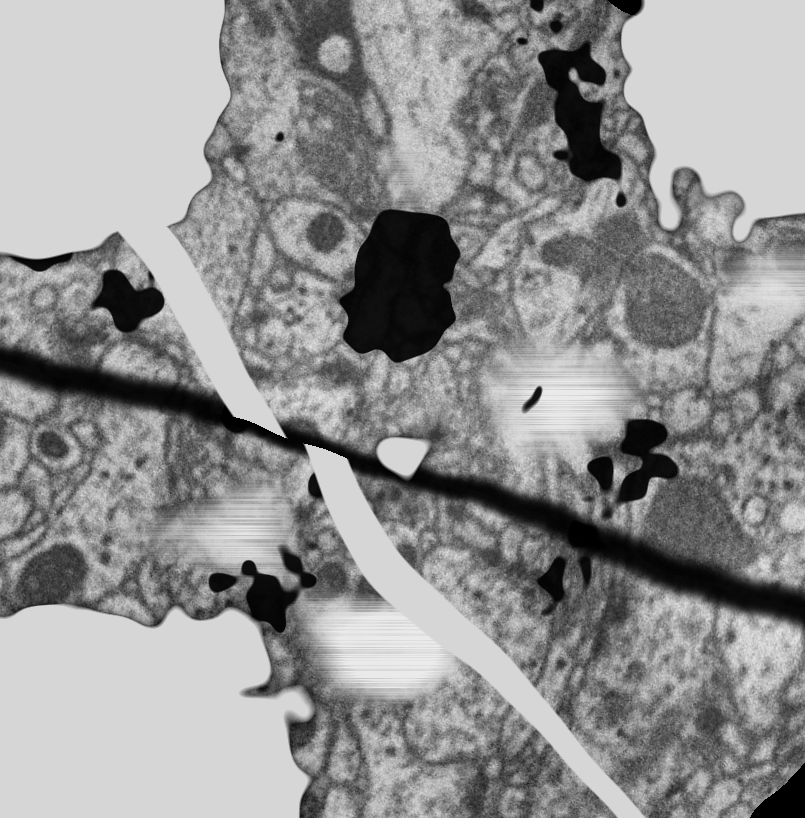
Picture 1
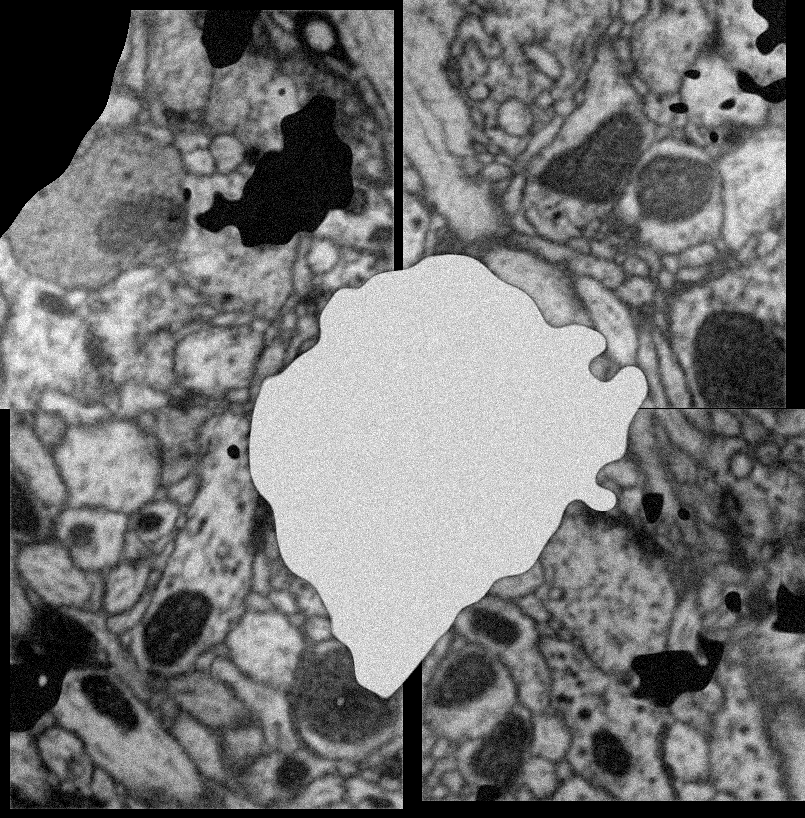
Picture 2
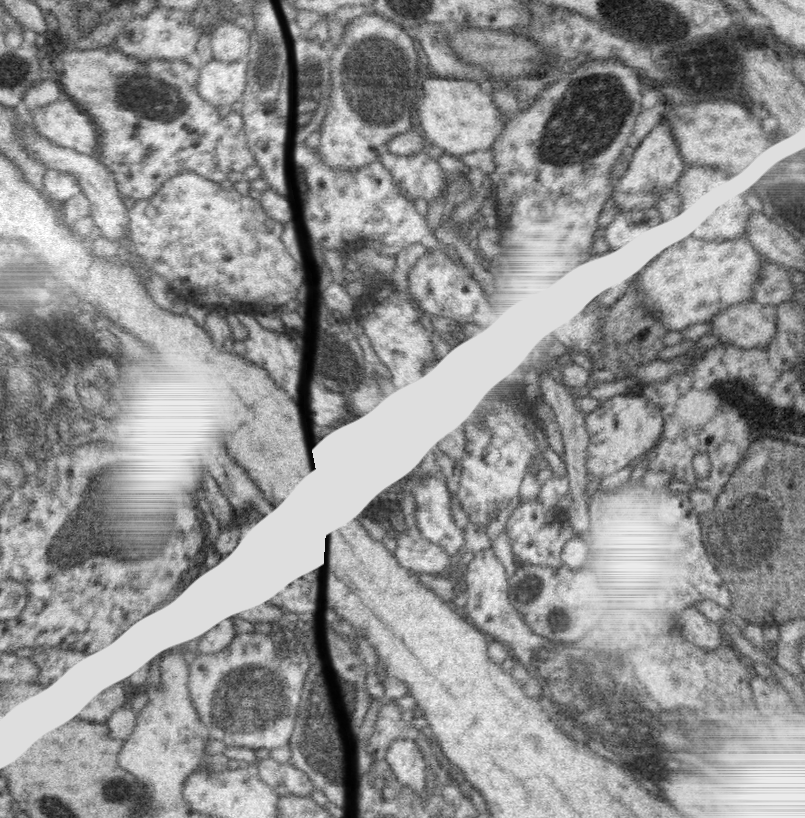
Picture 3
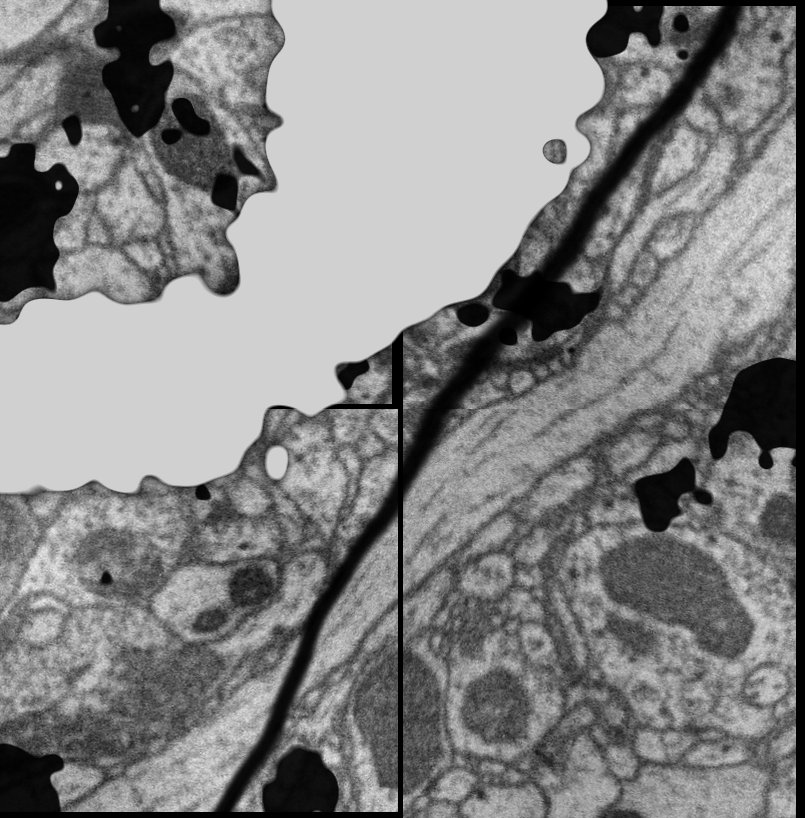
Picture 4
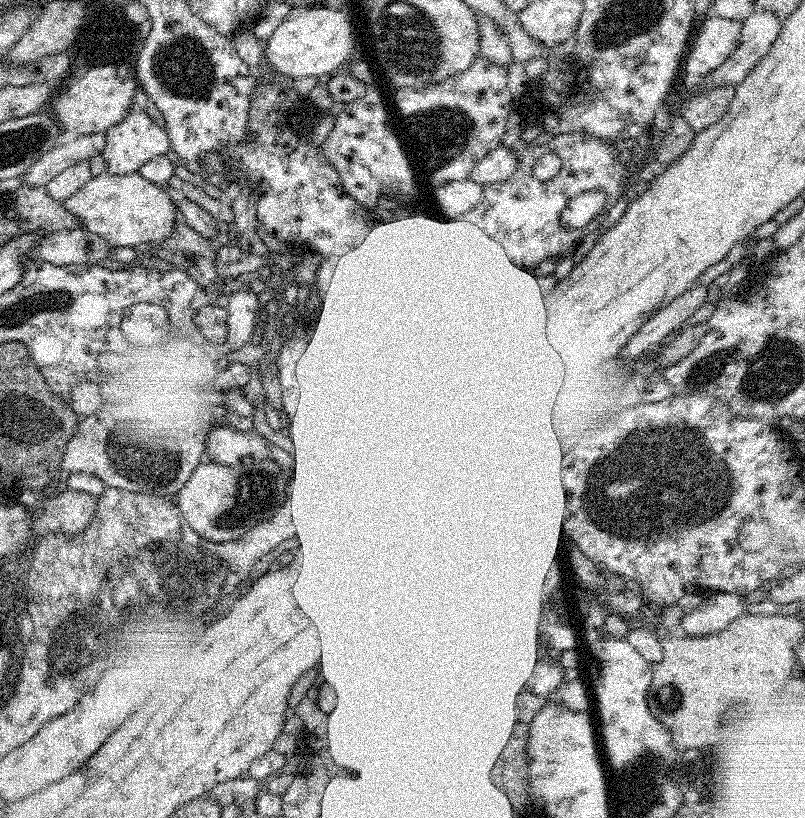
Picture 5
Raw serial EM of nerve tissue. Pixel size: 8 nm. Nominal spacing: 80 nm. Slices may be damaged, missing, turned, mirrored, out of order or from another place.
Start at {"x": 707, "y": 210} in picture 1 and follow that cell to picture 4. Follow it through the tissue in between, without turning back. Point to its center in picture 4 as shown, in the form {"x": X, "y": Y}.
{"x": 495, "y": 807}

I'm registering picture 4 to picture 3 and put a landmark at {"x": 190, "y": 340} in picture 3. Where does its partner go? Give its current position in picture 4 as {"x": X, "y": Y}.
{"x": 552, "y": 400}

